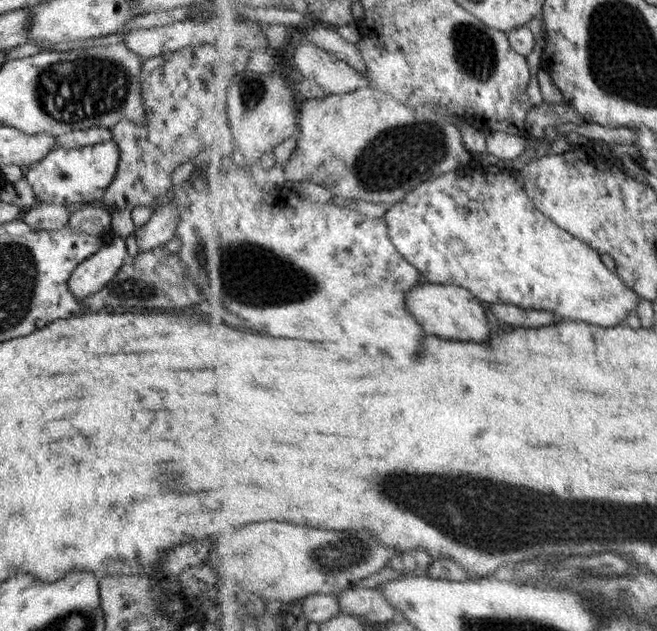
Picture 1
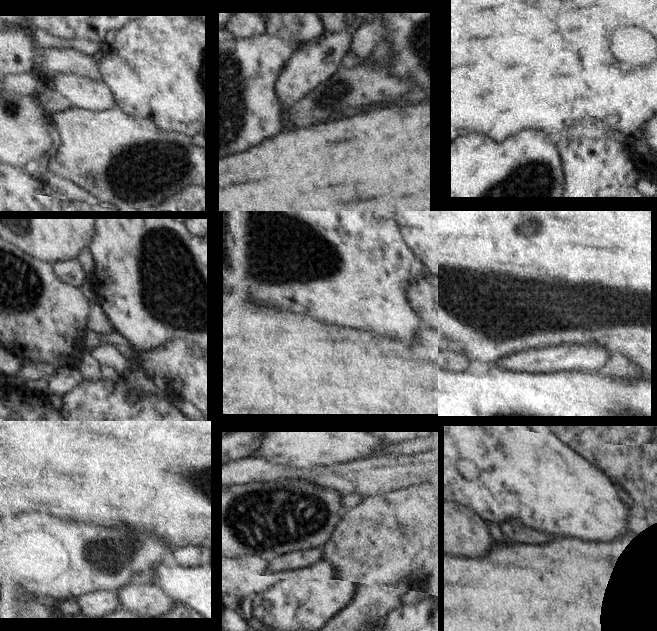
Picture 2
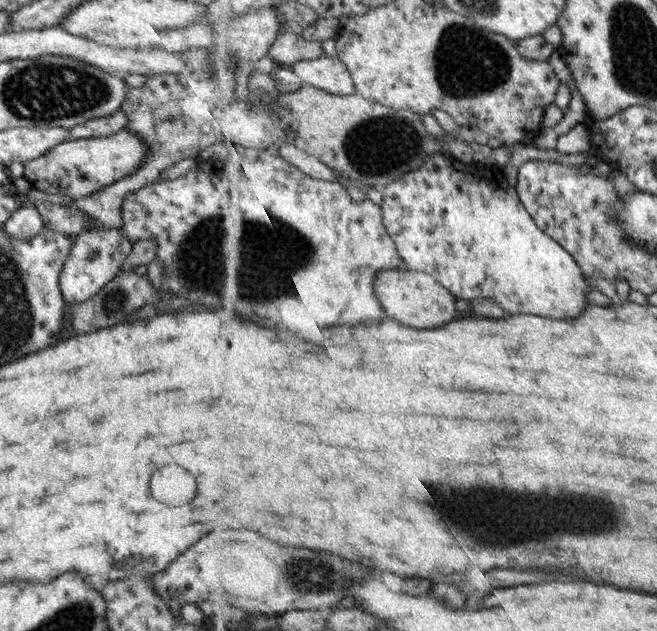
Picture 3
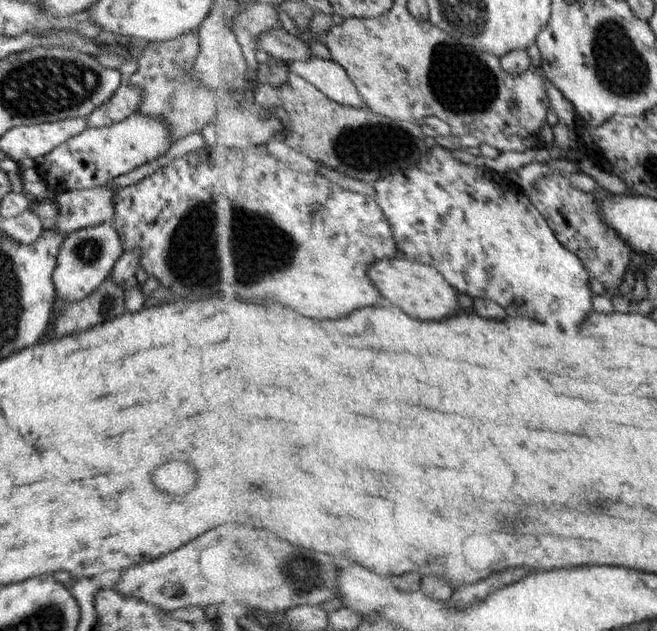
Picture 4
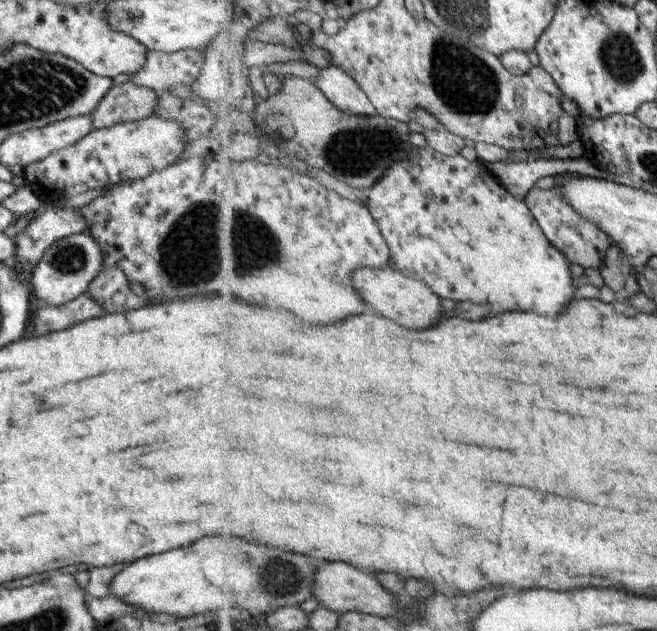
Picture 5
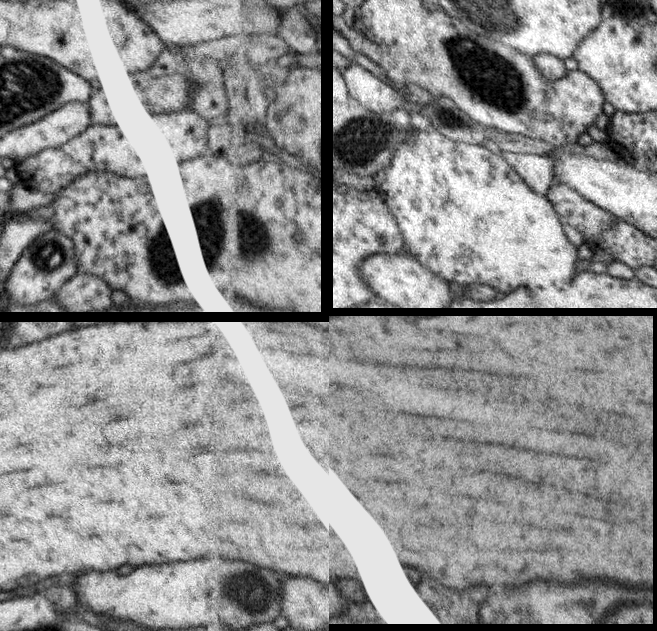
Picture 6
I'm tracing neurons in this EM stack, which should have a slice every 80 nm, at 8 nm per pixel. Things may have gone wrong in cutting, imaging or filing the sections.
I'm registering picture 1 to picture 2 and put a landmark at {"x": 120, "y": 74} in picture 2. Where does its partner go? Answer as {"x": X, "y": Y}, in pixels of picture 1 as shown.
{"x": 373, "y": 56}

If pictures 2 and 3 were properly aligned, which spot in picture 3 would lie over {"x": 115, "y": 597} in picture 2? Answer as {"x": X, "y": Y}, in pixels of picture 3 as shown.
{"x": 334, "y": 616}

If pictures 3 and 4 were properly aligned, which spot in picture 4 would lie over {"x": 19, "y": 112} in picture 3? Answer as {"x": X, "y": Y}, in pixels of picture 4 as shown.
{"x": 27, "y": 106}

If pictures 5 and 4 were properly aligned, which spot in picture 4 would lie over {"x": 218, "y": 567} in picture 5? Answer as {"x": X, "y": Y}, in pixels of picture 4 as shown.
{"x": 221, "y": 563}

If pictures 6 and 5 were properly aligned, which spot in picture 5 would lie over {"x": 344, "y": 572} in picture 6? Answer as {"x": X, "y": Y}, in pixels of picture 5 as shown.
{"x": 375, "y": 568}

